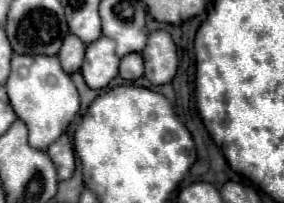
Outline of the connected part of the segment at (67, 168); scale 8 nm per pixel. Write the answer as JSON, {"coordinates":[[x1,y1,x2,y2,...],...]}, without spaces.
{"coordinates":[[62,134,50,148,48,148,48,156,52,158,52,162,56,162,56,170,60,174,60,180,68,180,74,172,74,150,72,144,68,140,66,134]]}

